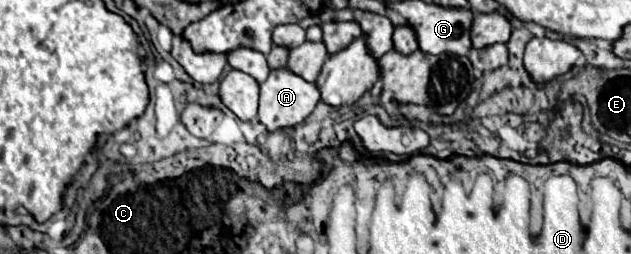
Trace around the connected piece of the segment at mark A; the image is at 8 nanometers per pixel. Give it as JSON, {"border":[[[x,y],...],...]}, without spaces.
{"border":[[[289,67],[273,69],[267,77],[267,81],[261,83],[259,121],[269,131],[277,131],[281,127],[293,127],[293,125],[305,121],[313,113],[319,99],[321,99],[321,91],[317,89],[317,83],[309,83],[303,77],[297,77],[297,73],[293,73]]]}

